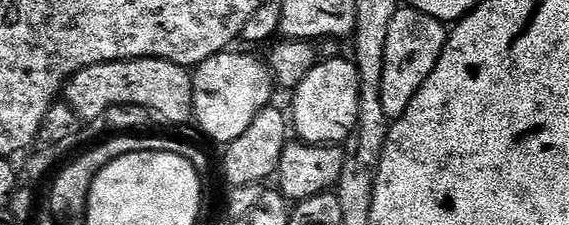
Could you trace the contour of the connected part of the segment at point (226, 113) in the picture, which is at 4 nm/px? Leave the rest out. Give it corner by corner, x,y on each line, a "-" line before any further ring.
233,52
216,53
192,70
193,121
219,147
226,147
243,135
256,116
271,105
275,90
262,58
260,61
249,53

